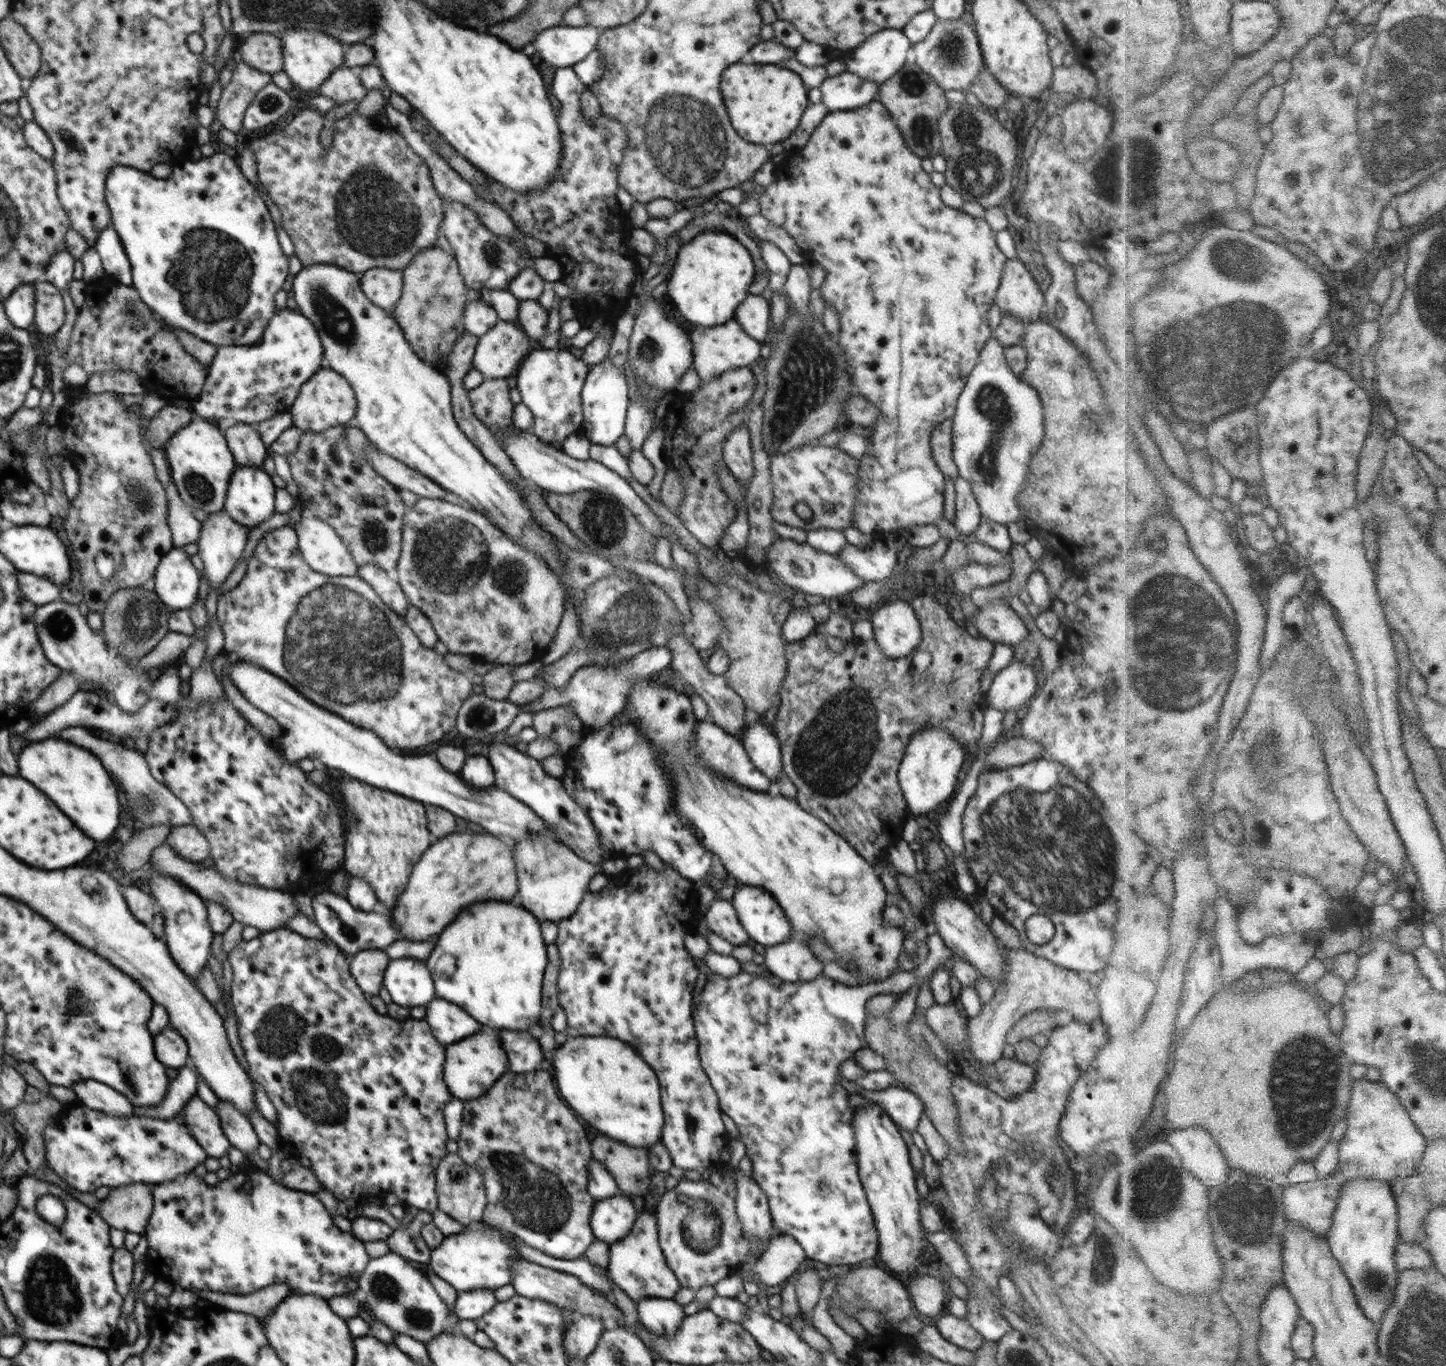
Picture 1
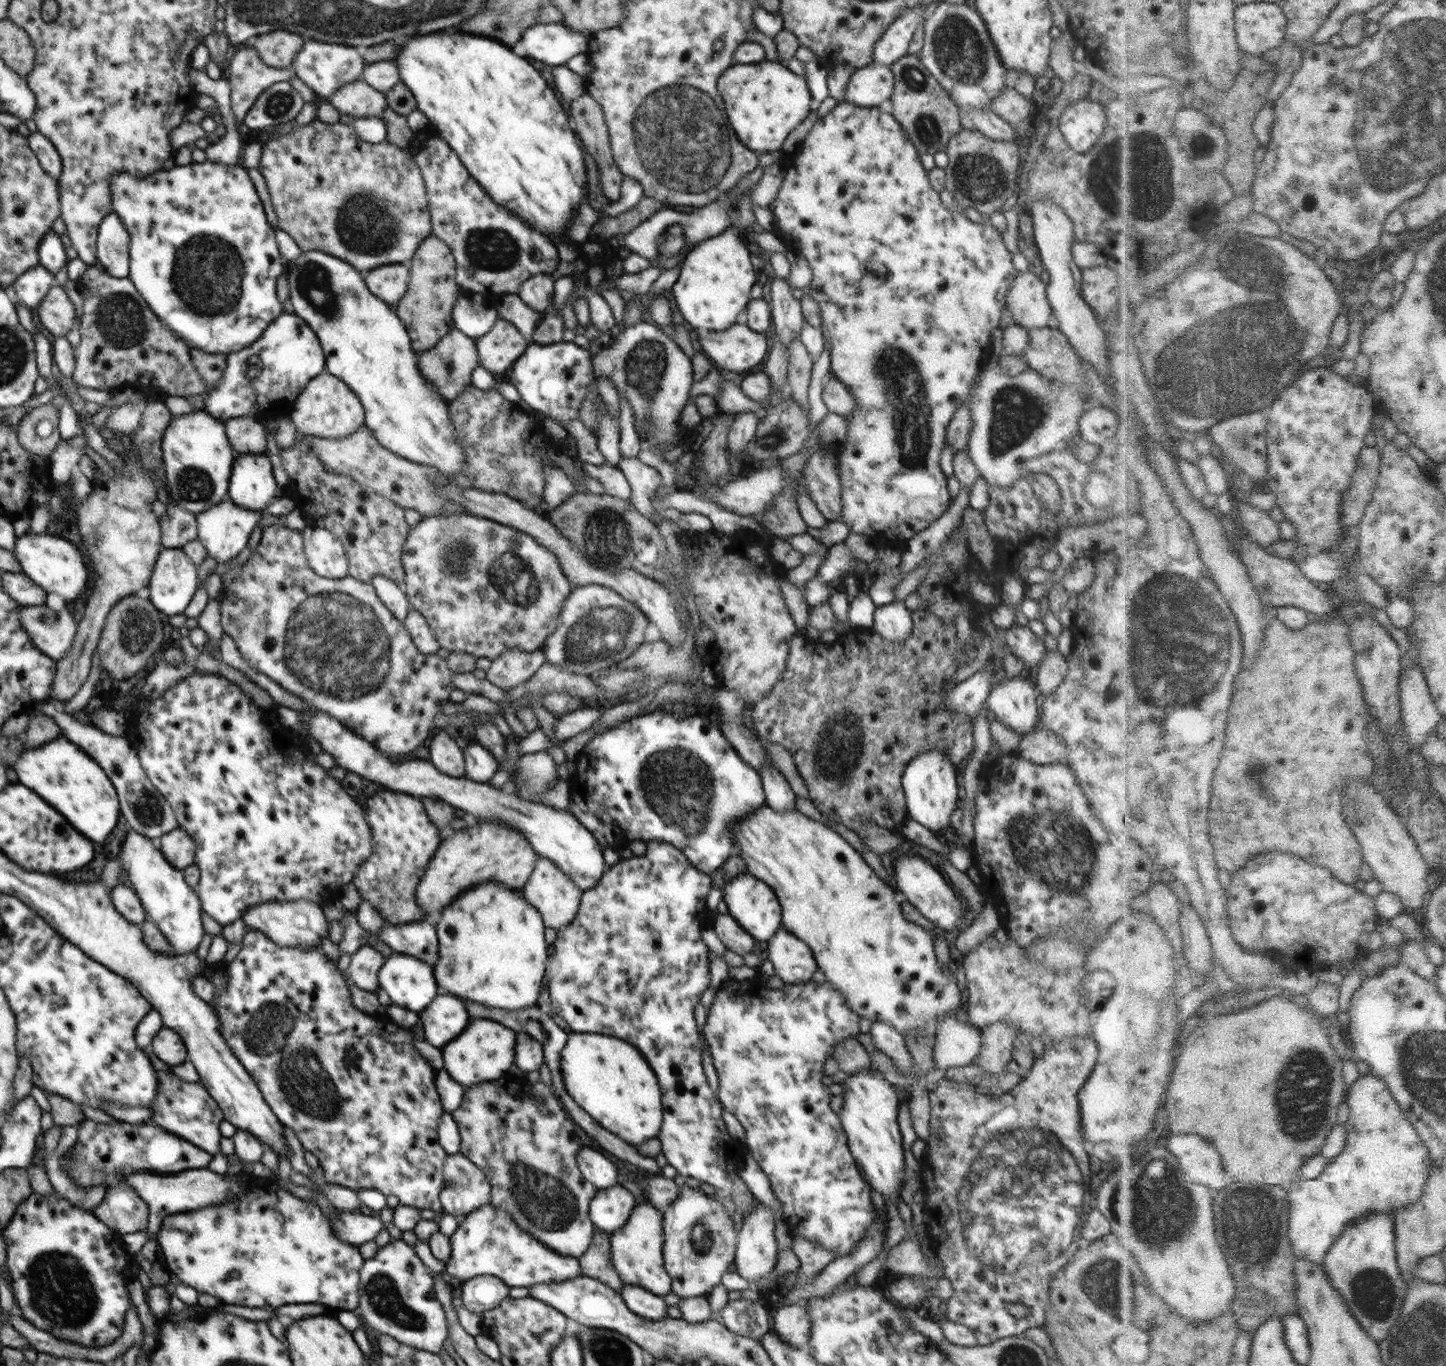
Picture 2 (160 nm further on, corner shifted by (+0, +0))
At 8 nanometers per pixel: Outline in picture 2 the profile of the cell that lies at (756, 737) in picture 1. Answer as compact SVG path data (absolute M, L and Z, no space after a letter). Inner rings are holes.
M766 749L765 755L767 760L765 760L763 769L760 772L765 804L774 810L778 810L778 812L794 809L796 807L796 795L784 775L774 767L773 760L769 757Z

